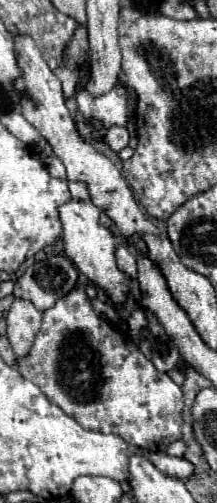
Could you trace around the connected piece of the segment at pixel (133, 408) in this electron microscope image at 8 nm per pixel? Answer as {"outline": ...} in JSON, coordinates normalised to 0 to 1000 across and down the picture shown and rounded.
{"outline":[[[378,567],[341,571],[313,586],[267,594],[249,610],[203,618],[194,654],[138,702],[83,718],[74,734],[111,753],[166,761],[230,801],[350,829],[387,853],[553,865],[581,881],[682,897],[756,897],[839,869],[839,773],[765,742],[728,742],[700,718],[682,718],[627,686],[608,690],[576,664],[433,618]]]}

